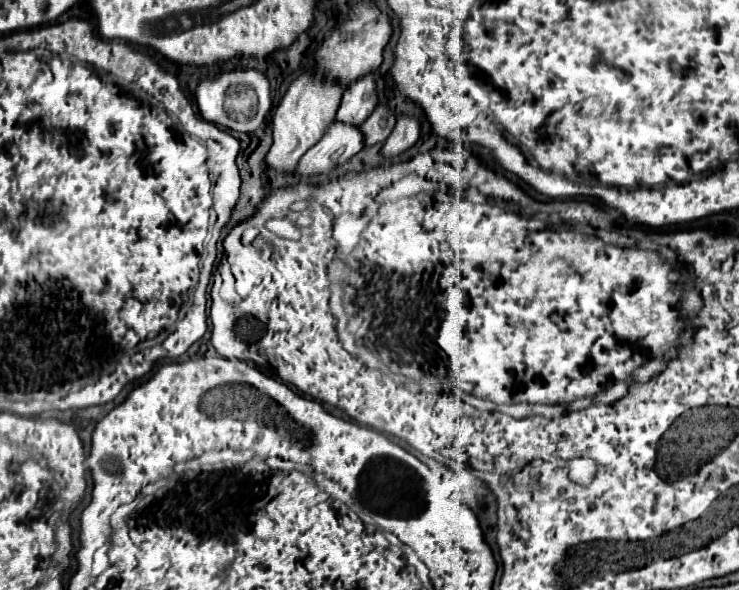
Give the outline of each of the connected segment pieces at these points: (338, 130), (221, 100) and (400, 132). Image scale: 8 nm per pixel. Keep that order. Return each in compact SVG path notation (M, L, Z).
M332 122L324 138L312 146L298 162L296 172L302 176L320 176L346 164L364 146L362 132L356 126Z
M236 64L232 72L220 71L218 78L206 78L196 88L198 108L204 120L214 122L236 132L254 132L258 130L272 106L268 80L262 72L256 72L242 64Z
M402 116L396 126L394 132L390 134L390 138L384 142L382 146L382 156L398 156L404 150L408 150L420 136L420 126L418 120L412 116Z

